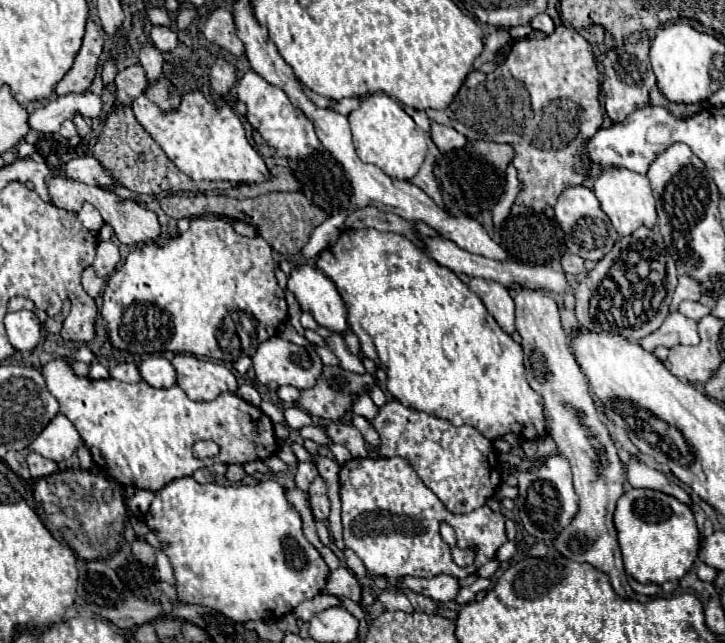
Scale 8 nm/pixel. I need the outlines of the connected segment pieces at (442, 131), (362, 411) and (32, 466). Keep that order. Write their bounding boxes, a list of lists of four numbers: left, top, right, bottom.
[[431,123,465,151],[353,395,379,419],[27,453,57,479]]

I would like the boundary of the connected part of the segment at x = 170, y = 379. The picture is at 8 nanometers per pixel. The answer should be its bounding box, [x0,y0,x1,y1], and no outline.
[139,357,177,387]

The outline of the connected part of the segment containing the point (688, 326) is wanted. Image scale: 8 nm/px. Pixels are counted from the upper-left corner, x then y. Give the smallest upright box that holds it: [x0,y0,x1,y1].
[639,311,699,353]

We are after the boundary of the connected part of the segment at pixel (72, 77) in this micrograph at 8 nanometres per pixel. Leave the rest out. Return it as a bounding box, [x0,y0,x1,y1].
[55,19,105,95]

